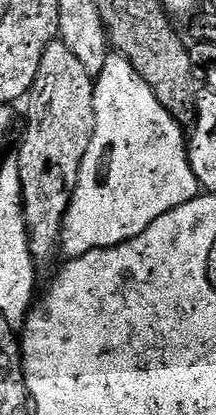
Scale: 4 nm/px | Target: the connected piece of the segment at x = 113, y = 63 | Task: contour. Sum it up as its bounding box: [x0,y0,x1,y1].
[60,52,200,259]

